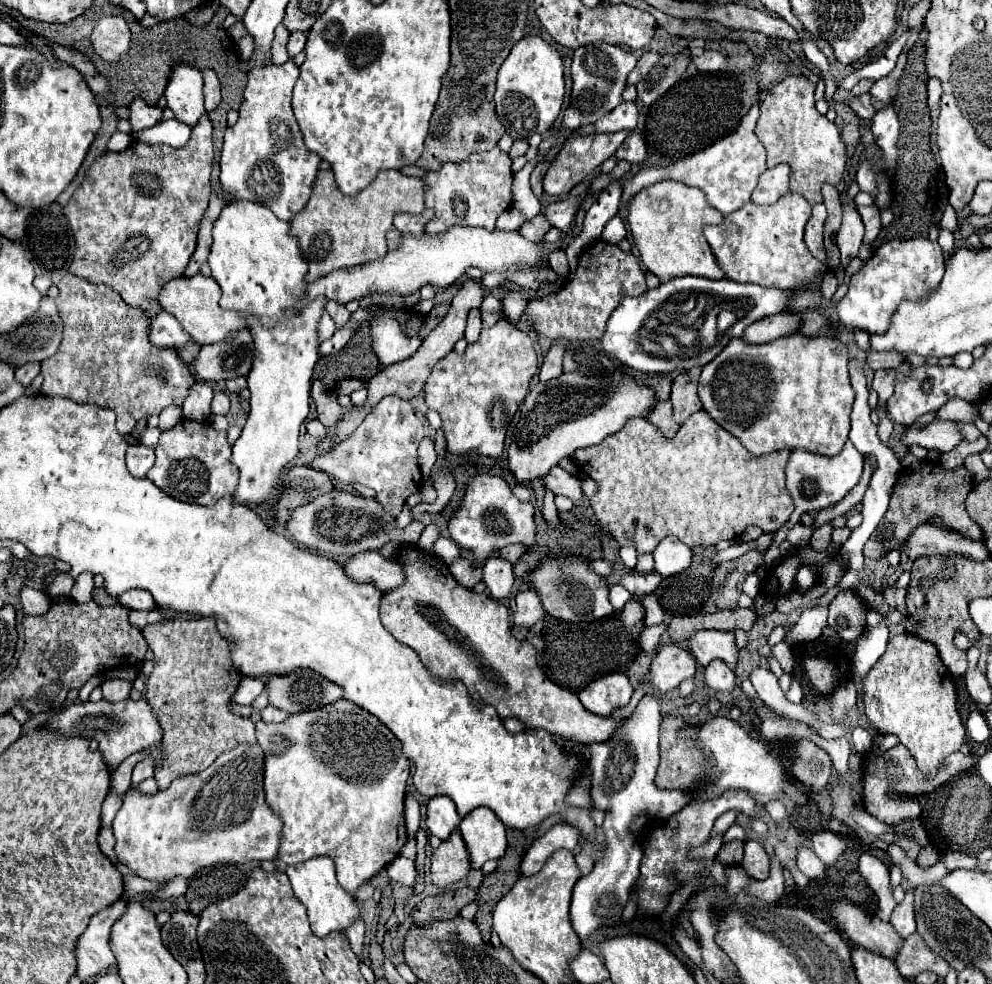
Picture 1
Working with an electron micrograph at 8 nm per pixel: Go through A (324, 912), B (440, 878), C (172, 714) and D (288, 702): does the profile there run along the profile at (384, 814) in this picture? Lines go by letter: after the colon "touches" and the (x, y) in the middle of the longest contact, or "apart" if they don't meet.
A: touches (334, 867)
B: apart
C: touches (255, 733)
D: touches (316, 708)

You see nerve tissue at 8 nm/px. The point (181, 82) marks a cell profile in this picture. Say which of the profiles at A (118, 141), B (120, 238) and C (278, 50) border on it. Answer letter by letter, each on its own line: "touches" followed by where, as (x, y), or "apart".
A: apart
B: touches (198, 120)
C: apart

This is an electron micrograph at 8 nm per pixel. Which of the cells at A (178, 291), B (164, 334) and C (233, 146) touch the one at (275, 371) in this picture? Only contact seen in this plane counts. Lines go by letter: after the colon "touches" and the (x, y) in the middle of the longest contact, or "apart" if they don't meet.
A: touches (226, 308)
B: apart
C: touches (263, 206)

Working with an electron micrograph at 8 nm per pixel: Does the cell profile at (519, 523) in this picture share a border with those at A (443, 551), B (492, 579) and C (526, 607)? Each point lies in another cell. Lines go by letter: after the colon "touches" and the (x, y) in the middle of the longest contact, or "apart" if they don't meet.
A: touches (454, 541)
B: touches (487, 558)
C: apart

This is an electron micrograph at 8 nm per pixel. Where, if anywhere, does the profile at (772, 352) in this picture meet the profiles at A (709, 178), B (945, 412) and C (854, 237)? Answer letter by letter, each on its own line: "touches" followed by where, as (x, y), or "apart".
A: apart
B: apart
C: apart

